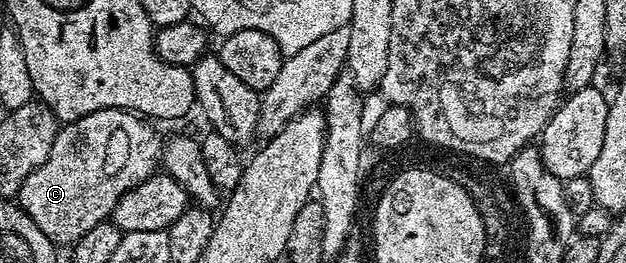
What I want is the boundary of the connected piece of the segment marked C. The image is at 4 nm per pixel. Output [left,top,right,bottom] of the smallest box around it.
[16,108,164,245]

